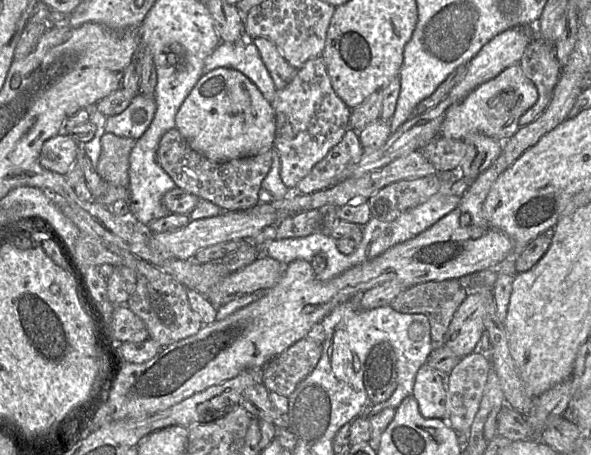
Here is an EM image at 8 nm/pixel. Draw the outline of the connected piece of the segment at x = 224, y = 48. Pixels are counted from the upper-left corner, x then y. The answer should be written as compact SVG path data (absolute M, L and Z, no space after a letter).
M245 39L236 43L221 42L206 58L204 72L208 73L220 67L240 71L257 86L270 104L273 102L276 92L273 79L261 59L259 50L251 40Z

